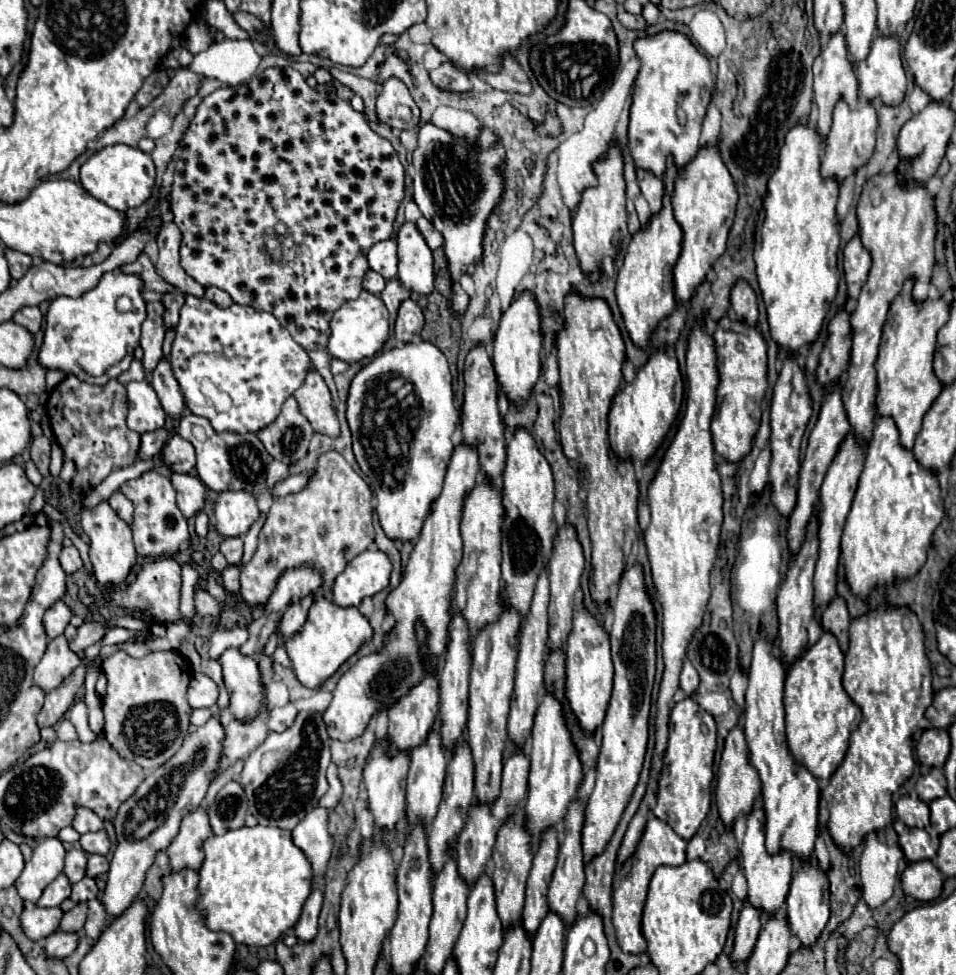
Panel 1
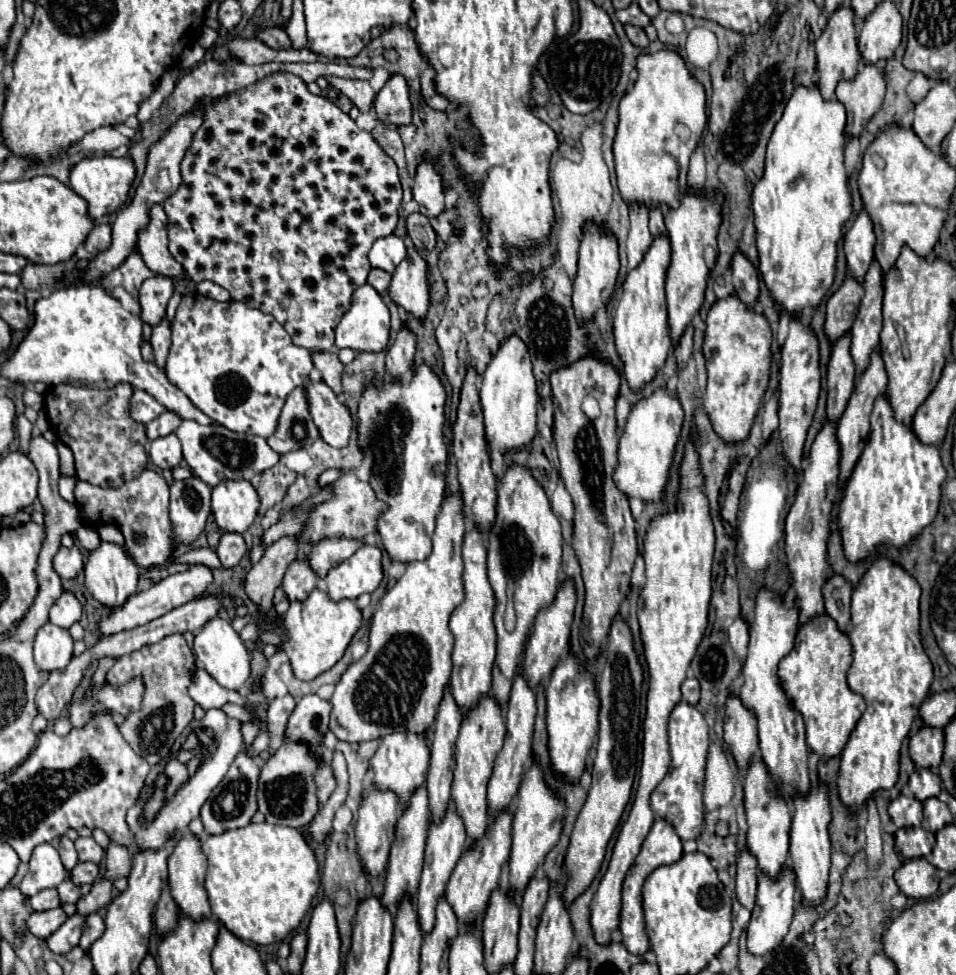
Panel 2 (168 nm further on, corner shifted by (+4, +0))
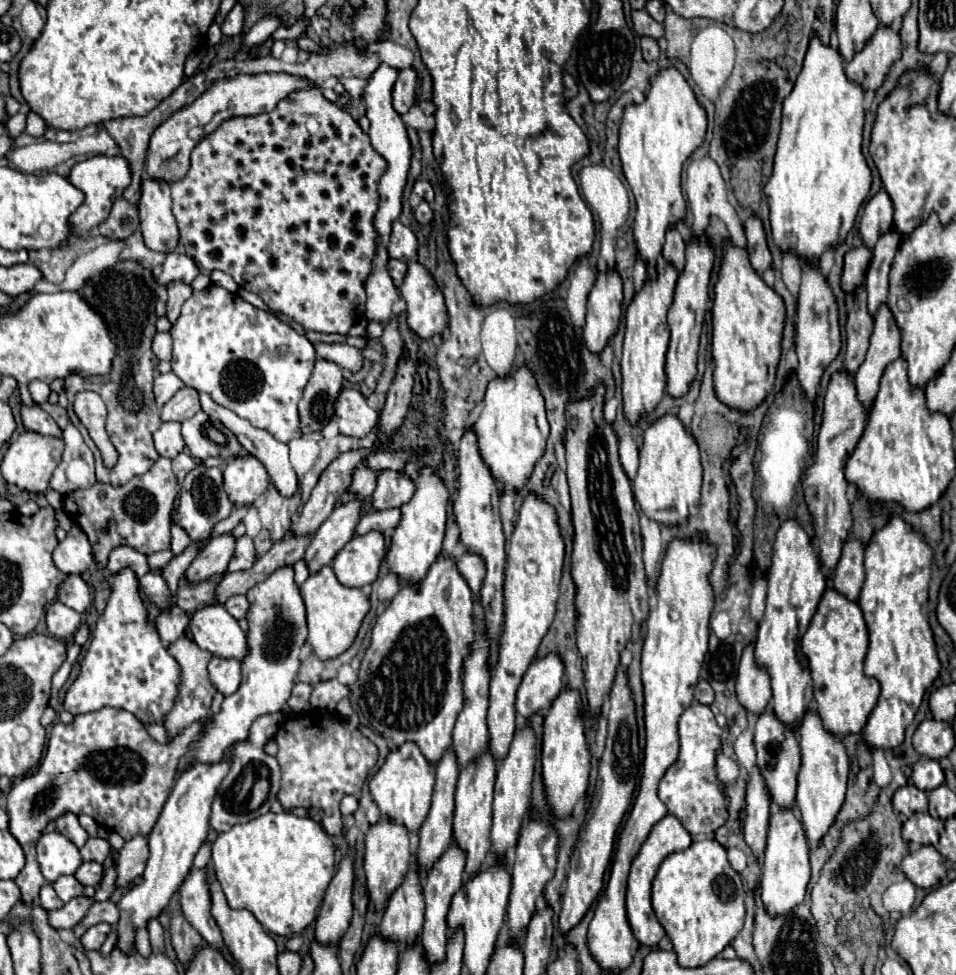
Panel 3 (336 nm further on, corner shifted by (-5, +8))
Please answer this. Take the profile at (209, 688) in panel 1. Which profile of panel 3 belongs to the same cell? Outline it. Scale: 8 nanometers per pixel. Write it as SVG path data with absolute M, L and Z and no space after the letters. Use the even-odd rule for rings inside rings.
M214 656L208 664L208 672L216 690L224 696L234 694L240 686L240 660Z

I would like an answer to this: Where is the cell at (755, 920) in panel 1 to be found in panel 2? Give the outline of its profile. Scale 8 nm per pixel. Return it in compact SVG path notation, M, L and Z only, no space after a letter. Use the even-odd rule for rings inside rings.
M747 850L739 854L737 860L737 900L749 912L755 908L757 902L757 866L755 858L751 858Z

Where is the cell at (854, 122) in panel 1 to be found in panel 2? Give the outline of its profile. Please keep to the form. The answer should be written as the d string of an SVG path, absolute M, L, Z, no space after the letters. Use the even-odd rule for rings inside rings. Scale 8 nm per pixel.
M863 66L855 80L839 82L837 100L847 108L845 134L849 138L861 136L869 120L881 110L885 82L877 66Z

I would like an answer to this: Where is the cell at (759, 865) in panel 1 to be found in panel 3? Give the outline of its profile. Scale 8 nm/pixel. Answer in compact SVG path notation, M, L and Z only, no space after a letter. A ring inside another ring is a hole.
M764 710L758 716L754 734L756 734L754 744L758 754L758 768L766 778L774 806L778 808L792 806L796 800L796 774L800 770L800 746L798 746L798 734L794 726L780 722L772 710Z

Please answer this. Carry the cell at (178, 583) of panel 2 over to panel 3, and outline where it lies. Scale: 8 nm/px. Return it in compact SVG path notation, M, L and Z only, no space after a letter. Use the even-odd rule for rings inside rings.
M220 534L212 538L186 570L186 578L190 582L200 582L204 578L210 578L212 574L226 572L230 556L234 554L234 546L236 538L232 534Z

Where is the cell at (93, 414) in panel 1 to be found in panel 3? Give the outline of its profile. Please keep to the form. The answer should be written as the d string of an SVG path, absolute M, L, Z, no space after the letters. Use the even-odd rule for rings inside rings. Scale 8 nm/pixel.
M118 260L112 268L90 278L86 282L86 286L80 290L82 298L90 304L90 308L104 318L108 332L110 332L114 344L118 346L118 352L114 356L110 374L106 374L102 378L96 378L96 376L84 378L84 376L72 374L66 378L66 394L70 400L68 416L70 416L72 424L80 430L88 448L94 452L96 480L112 484L112 486L122 486L128 480L132 480L134 476L148 472L152 468L152 464L156 462L156 458L160 456L152 442L152 434L156 432L156 426L160 426L160 414L158 414L154 394L152 394L152 372L158 362L152 352L152 340L156 336L156 320L158 320L156 286L158 286L158 282L154 280L152 270L148 266L144 266L136 260ZM80 390L94 390L106 402L106 408L108 408L106 432L108 432L112 444L116 446L116 450L120 452L120 460L118 460L116 468L112 468L112 470L108 470L102 464L96 444L88 436L86 426L78 420L78 416L72 410L72 400L74 400L76 392L80 392ZM124 398L128 398L128 410L124 406Z

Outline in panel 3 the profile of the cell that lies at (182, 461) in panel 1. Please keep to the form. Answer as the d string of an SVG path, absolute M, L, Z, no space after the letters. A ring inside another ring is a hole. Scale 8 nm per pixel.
M162 422L152 438L158 454L164 458L176 458L184 450L184 438L180 434L178 422Z

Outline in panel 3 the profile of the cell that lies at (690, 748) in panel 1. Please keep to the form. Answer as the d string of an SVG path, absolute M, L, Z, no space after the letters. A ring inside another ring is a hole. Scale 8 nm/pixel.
M694 702L680 716L678 732L680 732L680 756L660 780L658 798L692 836L712 834L728 820L726 796L716 778L716 750L722 744L720 740L722 728L716 724L716 718L708 706Z

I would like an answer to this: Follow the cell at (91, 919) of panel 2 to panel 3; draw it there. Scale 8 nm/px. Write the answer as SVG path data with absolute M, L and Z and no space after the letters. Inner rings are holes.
M106 922L90 926L90 928L82 934L82 938L80 938L82 948L84 948L86 952L90 952L90 950L100 950L100 946L104 944L104 940L106 940L106 936L108 936L110 930L112 930L112 926L106 924Z

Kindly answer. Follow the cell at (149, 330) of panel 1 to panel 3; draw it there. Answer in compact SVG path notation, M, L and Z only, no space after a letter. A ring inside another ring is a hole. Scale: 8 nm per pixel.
M170 252L166 256L164 270L162 270L158 282L164 284L164 286L168 286L168 282L172 282L172 278L184 278L184 282L192 282L198 274L200 274L200 270L198 270L196 262L188 254Z

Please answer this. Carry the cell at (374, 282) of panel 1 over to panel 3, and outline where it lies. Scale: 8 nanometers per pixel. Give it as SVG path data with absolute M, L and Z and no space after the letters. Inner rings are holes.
M390 260L388 262L388 272L390 272L390 276L392 276L392 280L396 282L396 286L400 288L402 286L402 280L404 280L404 276L406 276L406 270L408 270L408 264L406 262L402 262L402 260Z

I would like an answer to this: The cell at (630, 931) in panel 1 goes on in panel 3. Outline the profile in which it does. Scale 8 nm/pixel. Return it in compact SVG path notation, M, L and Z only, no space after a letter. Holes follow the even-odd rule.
M672 814L664 816L648 834L648 838L644 840L638 856L632 860L632 868L630 868L630 876L628 876L628 894L626 894L626 914L628 914L628 922L630 922L630 928L634 932L634 938L644 944L644 946L656 946L664 936L664 928L660 926L654 910L652 910L652 902L650 902L650 886L652 886L652 880L656 876L656 870L658 866L662 864L662 860L672 854L672 852L678 852L678 850L684 850L692 844L692 838L688 834L688 830L680 824L680 820Z

